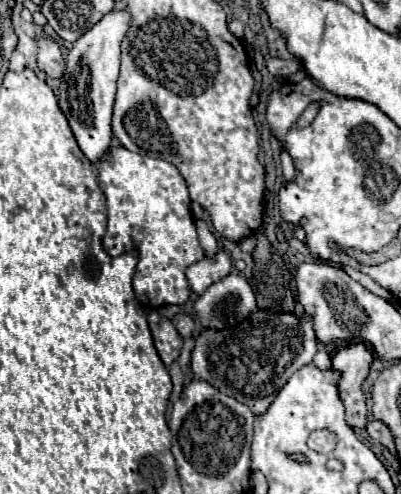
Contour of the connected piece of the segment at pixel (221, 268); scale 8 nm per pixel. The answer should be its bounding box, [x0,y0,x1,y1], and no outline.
[186,252,232,294]

